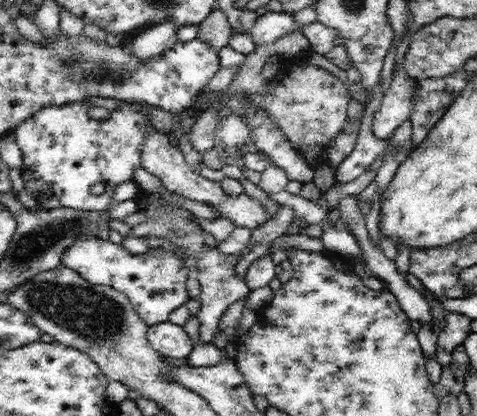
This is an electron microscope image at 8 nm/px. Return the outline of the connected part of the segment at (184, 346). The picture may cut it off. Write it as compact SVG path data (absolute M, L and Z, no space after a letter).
M169 320L149 327L147 337L162 358L188 360L196 344L196 340L184 330L183 326Z

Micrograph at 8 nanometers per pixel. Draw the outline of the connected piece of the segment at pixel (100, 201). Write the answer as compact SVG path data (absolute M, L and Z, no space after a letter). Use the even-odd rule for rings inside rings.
M78 101L75 103L70 103L64 106L51 106L50 108L42 109L40 113L36 114L36 116L29 118L23 125L20 125L13 132L16 137L16 142L19 144L19 148L22 152L23 164L20 168L22 178L24 181L24 191L34 197L34 200L37 202L37 208L44 209L45 211L49 211L58 207L70 207L70 208L83 208L84 210L96 210L96 211L104 211L114 202L114 194L116 194L116 188L122 184L122 182L130 182L134 180L135 172L138 169L144 169L144 161L146 154L146 144L145 142L149 140L150 137L153 136L154 133L158 133L156 130L156 126L154 126L154 116L152 116L152 108L160 108L160 106L155 106L150 102L136 102L136 101L124 101L118 108L110 111L110 116L106 118L106 120L95 120L88 117L88 113L86 113L87 105L84 102ZM103 181L107 187L105 193L100 196L94 196L90 192L90 188L92 188L93 184L96 182Z

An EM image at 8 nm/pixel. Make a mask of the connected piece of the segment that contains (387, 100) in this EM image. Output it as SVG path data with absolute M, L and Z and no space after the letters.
M393 75L393 83L383 98L380 108L372 114L371 130L380 139L388 139L394 130L410 118L412 102L408 98L409 87L415 80L405 82L398 75Z

